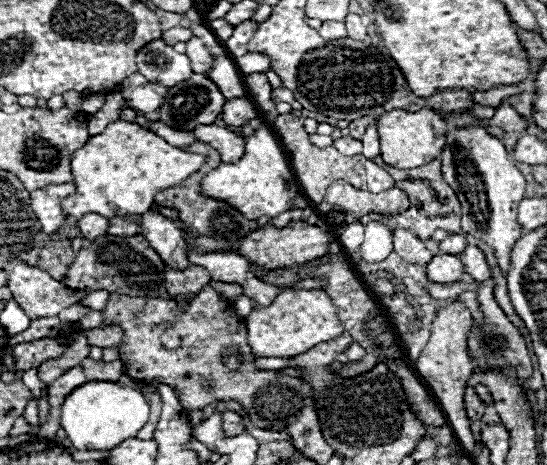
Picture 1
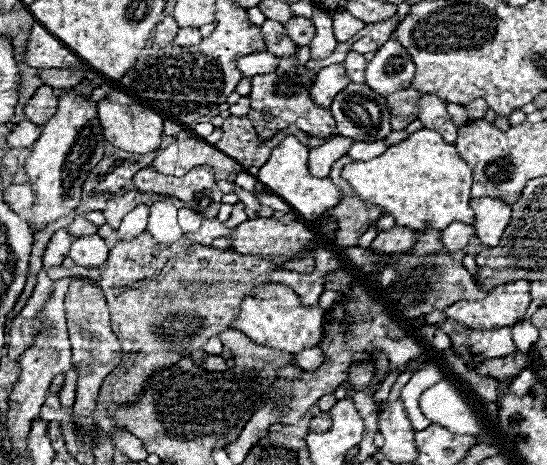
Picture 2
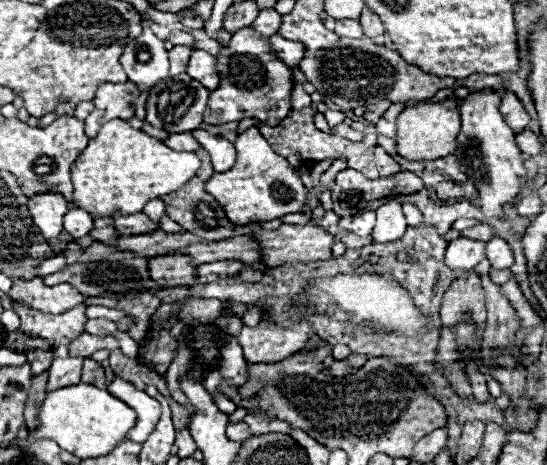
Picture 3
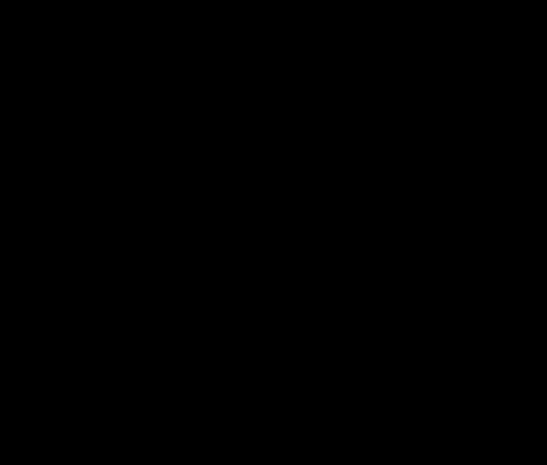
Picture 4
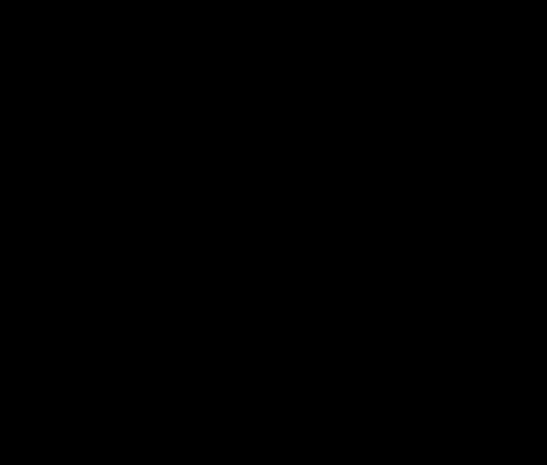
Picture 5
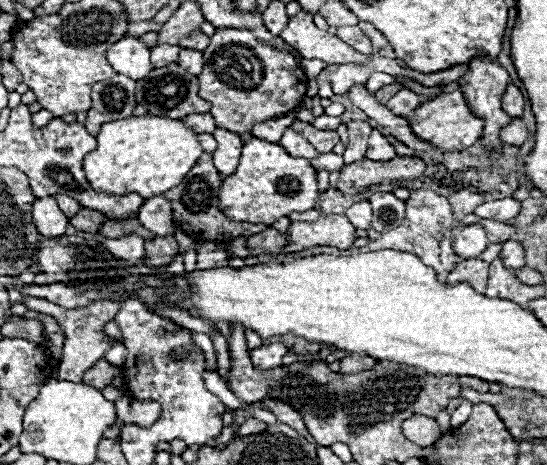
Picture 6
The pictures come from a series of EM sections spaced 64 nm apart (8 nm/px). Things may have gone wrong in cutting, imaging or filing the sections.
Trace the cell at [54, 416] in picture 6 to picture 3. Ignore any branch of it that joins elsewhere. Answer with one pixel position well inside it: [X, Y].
[87, 422]

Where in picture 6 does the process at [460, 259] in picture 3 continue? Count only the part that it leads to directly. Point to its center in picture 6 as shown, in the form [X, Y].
[471, 241]

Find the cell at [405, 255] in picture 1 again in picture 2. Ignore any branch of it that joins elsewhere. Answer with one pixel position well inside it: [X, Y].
[130, 226]

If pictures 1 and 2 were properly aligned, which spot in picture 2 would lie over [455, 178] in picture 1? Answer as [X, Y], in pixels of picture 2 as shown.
[90, 161]

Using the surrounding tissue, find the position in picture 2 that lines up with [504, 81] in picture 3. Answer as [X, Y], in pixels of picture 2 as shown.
[50, 73]

